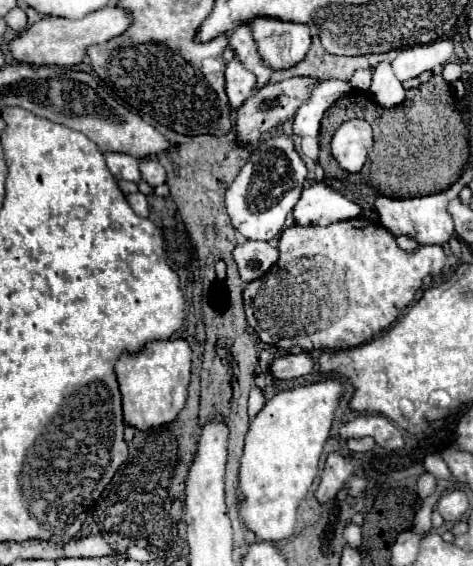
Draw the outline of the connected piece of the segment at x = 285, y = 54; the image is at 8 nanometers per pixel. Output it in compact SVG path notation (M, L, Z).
M255 18L251 30L259 46L261 62L271 70L287 70L299 64L311 46L311 32L305 24Z

